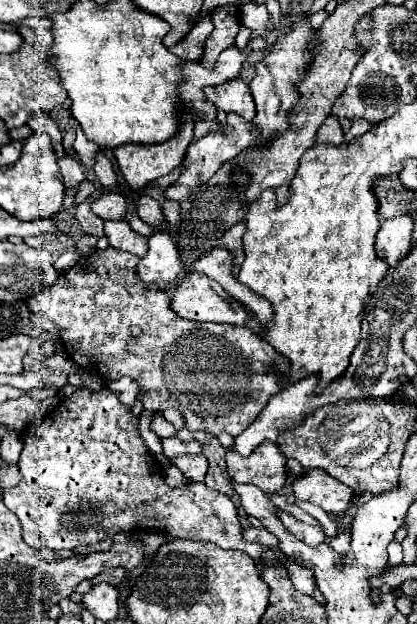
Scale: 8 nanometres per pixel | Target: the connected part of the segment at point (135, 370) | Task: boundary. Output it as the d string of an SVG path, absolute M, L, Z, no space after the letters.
M114 247L104 251L96 249L92 255L80 257L78 263L66 273L60 273L56 283L36 293L28 301L28 307L60 327L64 349L78 365L100 373L108 381L122 375L132 377L142 389L144 409L164 411L172 407L182 413L186 429L190 431L202 429L210 435L240 435L240 431L244 431L244 427L260 415L268 399L290 385L288 359L268 341L258 339L258 335L248 327L182 319L170 309L170 295L166 291L144 287L136 275L138 261L140 259L136 255L116 251Z

